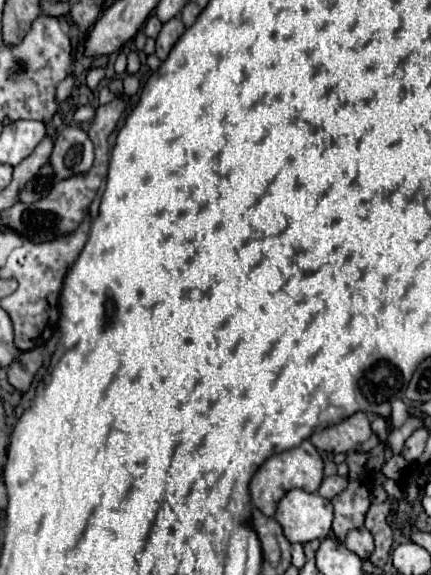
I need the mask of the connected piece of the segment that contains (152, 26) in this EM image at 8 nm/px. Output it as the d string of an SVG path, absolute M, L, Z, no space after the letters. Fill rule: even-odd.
M149 16L147 18L147 22L145 22L145 26L143 26L143 32L145 32L145 36L149 36L149 38L155 38L157 34L159 34L159 30L161 30L161 22L159 22L159 18L157 16Z

